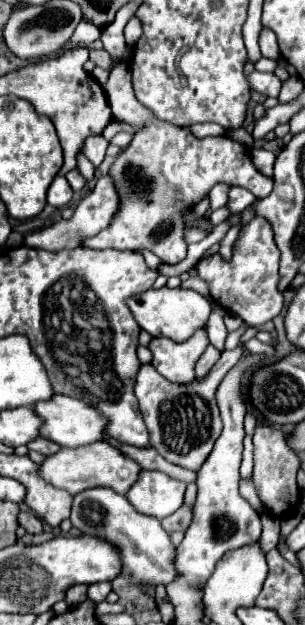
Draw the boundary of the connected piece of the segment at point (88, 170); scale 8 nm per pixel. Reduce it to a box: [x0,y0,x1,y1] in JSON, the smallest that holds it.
[77,153,95,182]

